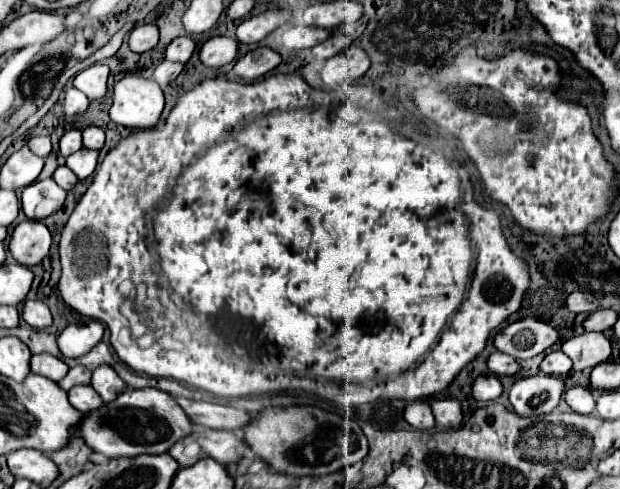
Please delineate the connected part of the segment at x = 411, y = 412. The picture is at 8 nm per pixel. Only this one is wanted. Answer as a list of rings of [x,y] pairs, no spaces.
[[[413,402],[405,406],[405,420],[419,430],[427,430],[435,426],[435,418],[431,414],[431,406],[427,402]]]

